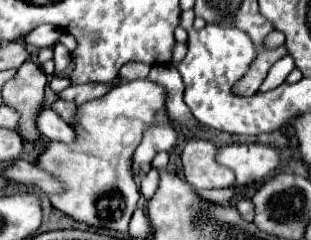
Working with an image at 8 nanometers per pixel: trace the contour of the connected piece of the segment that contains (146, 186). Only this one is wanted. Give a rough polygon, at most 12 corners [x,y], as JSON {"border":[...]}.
{"border":[[157,169],[145,175],[141,181],[141,193],[145,199],[151,199],[159,187]]}

